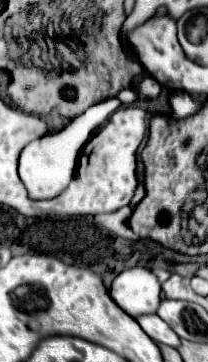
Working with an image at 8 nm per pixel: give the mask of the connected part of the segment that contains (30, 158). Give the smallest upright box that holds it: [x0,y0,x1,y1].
[19,98,121,200]

